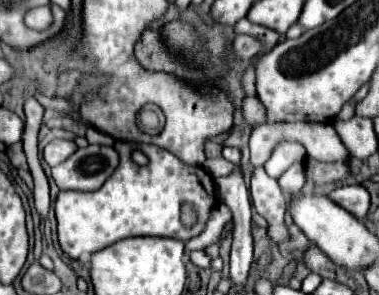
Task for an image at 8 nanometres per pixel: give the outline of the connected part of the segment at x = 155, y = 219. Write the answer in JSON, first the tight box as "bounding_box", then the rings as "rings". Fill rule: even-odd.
{"bounding_box":[55,143,215,259],"rings":[[[115,143],[115,149],[121,157],[115,173],[105,181],[105,185],[93,193],[83,191],[59,191],[55,201],[57,215],[57,233],[61,249],[71,257],[79,259],[81,253],[95,253],[103,247],[113,245],[115,241],[137,237],[137,235],[153,235],[153,237],[173,237],[187,241],[199,235],[205,227],[209,211],[215,203],[215,185],[211,175],[201,167],[201,175],[197,167],[185,165],[173,153],[159,149],[155,145],[143,145],[149,165],[141,167],[131,159],[129,143]],[[189,203],[195,207],[195,223],[185,225],[181,221],[181,205]]]}

